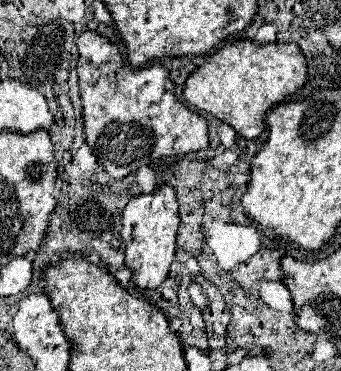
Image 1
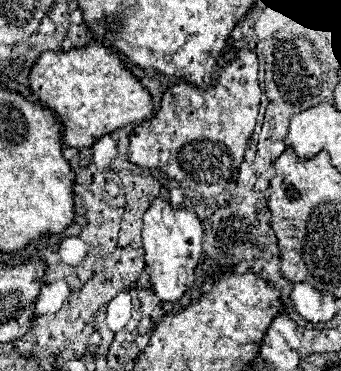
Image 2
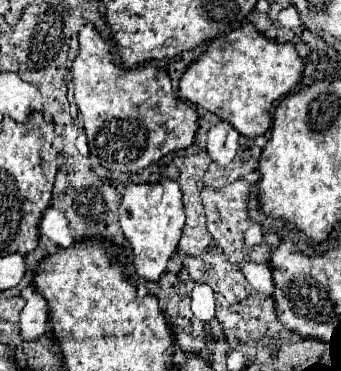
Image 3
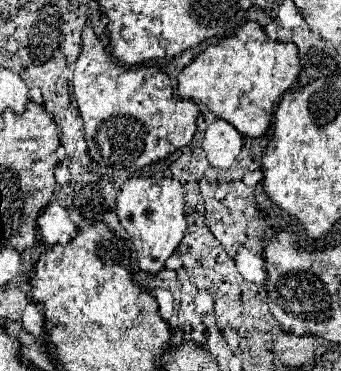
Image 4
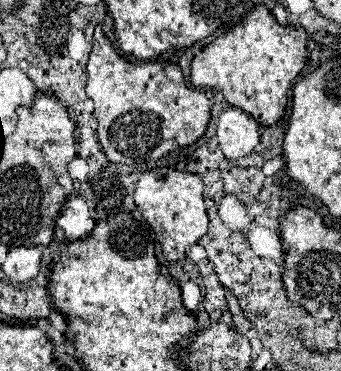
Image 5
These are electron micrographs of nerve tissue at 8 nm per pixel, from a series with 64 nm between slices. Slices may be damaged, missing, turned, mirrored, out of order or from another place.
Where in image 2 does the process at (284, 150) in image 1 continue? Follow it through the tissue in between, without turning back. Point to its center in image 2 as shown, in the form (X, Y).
(7, 151)

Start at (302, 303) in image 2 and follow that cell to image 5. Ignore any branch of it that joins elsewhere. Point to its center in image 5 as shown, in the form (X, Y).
(20, 265)

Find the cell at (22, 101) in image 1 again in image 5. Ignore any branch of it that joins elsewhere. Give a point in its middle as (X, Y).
(9, 88)

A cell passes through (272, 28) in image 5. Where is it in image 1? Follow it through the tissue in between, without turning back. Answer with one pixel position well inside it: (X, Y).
(243, 80)

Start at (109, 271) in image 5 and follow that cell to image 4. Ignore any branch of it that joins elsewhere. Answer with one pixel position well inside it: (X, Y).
(108, 333)

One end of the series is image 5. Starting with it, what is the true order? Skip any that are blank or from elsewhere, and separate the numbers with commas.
5, 4, 3, 2, 1

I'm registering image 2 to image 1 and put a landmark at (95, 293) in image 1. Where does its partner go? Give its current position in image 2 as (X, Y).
(223, 315)

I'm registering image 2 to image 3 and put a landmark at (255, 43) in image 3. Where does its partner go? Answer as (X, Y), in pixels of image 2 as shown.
(81, 54)

